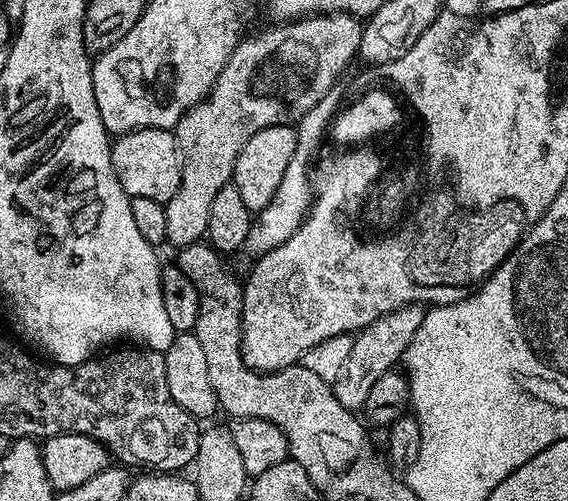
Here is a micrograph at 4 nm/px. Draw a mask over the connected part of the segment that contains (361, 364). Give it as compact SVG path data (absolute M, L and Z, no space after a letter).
M421 303L403 304L395 307L395 312L383 311L367 328L362 329L350 341L348 358L344 366L340 366L340 374L332 382L332 387L340 406L351 410L365 409L368 393L380 378L380 374L391 371L394 364L403 359L408 345L420 330L420 322L426 317L427 309L421 308Z

